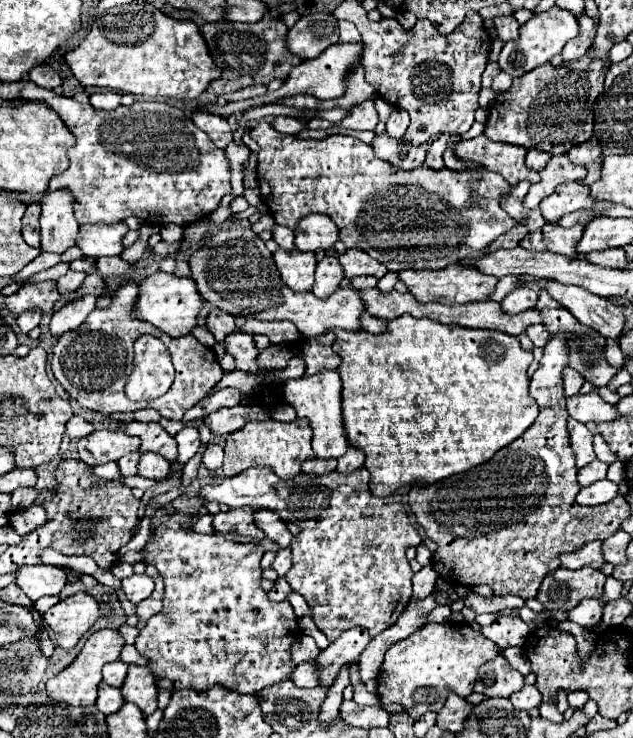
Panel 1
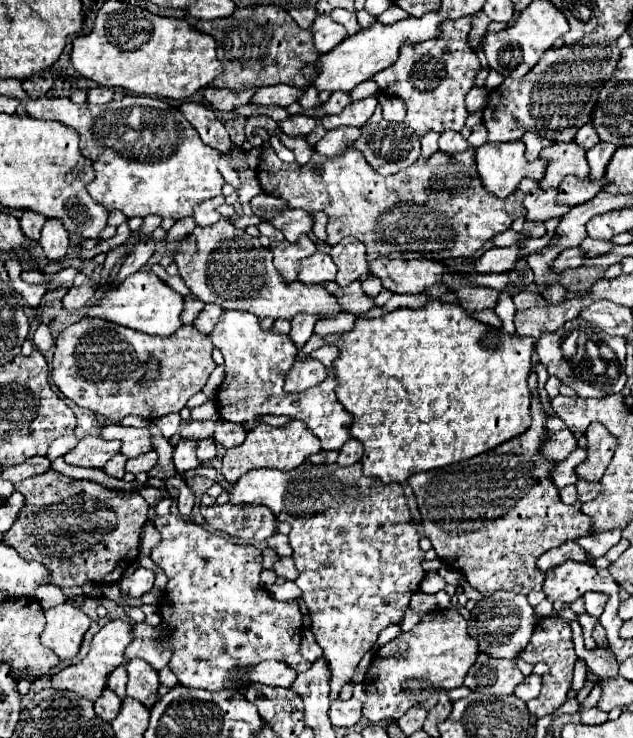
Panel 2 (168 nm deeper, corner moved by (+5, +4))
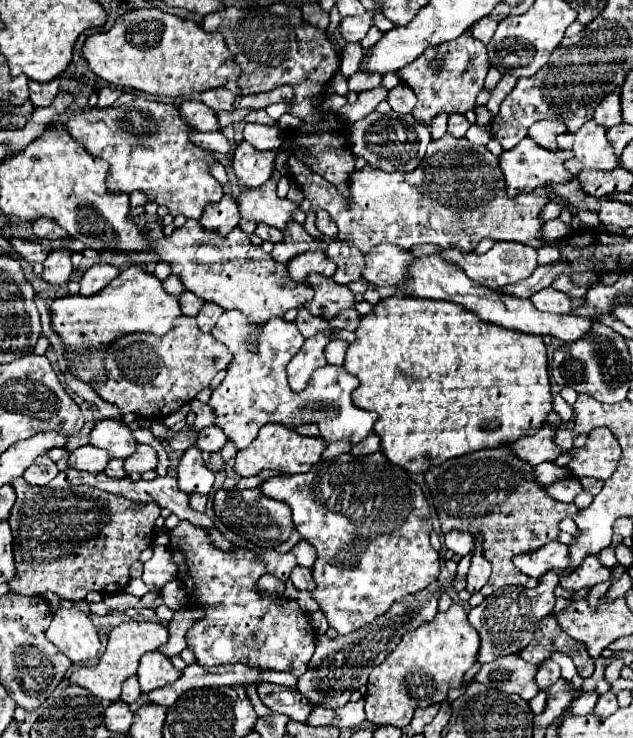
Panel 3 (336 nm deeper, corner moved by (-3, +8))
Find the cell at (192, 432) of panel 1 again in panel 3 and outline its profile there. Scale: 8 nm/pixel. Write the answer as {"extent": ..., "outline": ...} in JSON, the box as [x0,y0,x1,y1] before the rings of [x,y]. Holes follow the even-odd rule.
{"extent":[178,446,214,494],"outline":[[[192,446],[184,452],[180,464],[178,464],[178,488],[192,494],[210,494],[214,484],[214,474],[204,466],[202,452]]]}

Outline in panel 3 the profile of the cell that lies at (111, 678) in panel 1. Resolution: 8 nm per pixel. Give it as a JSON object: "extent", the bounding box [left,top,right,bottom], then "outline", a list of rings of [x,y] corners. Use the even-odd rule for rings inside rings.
{"extent":[120,676,140,704],"outline":[[[132,676],[130,680],[126,680],[126,684],[124,684],[124,688],[122,688],[122,694],[120,694],[120,700],[122,702],[126,702],[126,704],[130,704],[130,702],[136,702],[138,700],[138,696],[140,696],[140,686],[138,686],[138,678],[136,676]]]}

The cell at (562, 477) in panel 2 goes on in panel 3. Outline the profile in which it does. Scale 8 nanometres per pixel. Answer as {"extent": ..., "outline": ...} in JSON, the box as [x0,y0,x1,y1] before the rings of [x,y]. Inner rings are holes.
{"extent":[534,462,570,486],"outline":[[[546,462],[546,464],[538,464],[534,466],[534,480],[540,484],[540,486],[546,486],[546,484],[552,484],[560,478],[566,478],[570,476],[568,468],[564,466],[556,466],[554,462]]]}

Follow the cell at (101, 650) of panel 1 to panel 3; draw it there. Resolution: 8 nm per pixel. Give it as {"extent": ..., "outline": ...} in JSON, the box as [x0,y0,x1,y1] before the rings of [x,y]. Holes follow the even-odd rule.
{"extent":[70,622,168,702],"outline":[[[124,622],[120,626],[116,626],[110,636],[108,636],[108,648],[102,654],[100,662],[96,666],[82,666],[78,670],[72,672],[70,682],[78,684],[86,690],[90,690],[94,696],[102,698],[102,700],[110,700],[116,702],[120,698],[120,690],[126,678],[136,674],[138,662],[146,652],[154,652],[158,650],[162,644],[168,642],[168,626],[162,622]]]}

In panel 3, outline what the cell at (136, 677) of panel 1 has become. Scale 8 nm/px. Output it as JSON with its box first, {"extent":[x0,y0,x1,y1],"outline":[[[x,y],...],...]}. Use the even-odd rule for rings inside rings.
{"extent":[138,652,182,692],"outline":[[[148,652],[142,656],[140,666],[138,666],[138,680],[142,692],[150,692],[160,686],[168,686],[176,682],[182,676],[180,670],[176,670],[162,652]]]}

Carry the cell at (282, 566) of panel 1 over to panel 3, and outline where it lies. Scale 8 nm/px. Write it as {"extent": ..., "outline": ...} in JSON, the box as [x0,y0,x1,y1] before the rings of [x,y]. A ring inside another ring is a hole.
{"extent":[290,568,314,592],"outline":[[[294,568],[290,580],[294,582],[296,590],[306,590],[306,592],[312,592],[314,590],[314,580],[312,580],[312,570],[310,568]]]}

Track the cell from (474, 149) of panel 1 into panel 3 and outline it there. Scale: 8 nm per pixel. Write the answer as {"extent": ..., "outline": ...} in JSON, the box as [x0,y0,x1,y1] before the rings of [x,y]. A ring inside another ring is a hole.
{"extent":[500,136,576,196],"outline":[[[528,136],[524,140],[520,140],[520,144],[512,150],[506,150],[502,156],[500,156],[500,168],[506,176],[506,192],[508,196],[518,196],[522,192],[530,192],[534,190],[536,186],[544,186],[544,184],[556,184],[556,182],[570,182],[572,178],[576,178],[574,174],[570,174],[566,168],[564,168],[564,162],[572,158],[572,152],[564,152],[564,150],[558,150],[558,152],[550,152],[550,150],[544,150],[540,148],[538,144],[534,144],[534,140],[530,140]]]}

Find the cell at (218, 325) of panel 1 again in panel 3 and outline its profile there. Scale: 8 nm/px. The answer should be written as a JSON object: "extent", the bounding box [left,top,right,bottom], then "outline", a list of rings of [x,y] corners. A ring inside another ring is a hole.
{"extent":[196,304,222,332],"outline":[[[204,304],[202,310],[198,312],[196,320],[198,320],[198,328],[202,332],[210,332],[214,328],[214,324],[218,322],[218,318],[222,316],[222,308],[218,308],[216,304]]]}

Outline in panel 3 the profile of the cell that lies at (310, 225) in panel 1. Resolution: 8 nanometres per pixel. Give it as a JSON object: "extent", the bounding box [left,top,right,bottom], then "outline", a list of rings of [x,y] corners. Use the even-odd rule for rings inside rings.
{"extent":[236,180,298,230],"outline":[[[276,180],[264,182],[260,188],[244,188],[242,194],[236,198],[240,216],[244,220],[262,222],[268,226],[274,226],[278,230],[286,228],[286,222],[290,220],[290,214],[298,208],[290,200],[282,200],[276,194]]]}

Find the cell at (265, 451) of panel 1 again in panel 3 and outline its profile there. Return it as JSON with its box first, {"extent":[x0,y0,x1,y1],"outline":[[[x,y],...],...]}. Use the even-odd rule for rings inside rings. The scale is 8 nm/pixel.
{"extent":[234,424,326,476],"outline":[[[266,424],[266,428],[262,428],[258,438],[248,448],[236,454],[234,470],[240,476],[256,476],[262,470],[278,470],[284,474],[308,472],[320,460],[324,448],[326,448],[326,442],[322,438],[306,438],[282,424]]]}

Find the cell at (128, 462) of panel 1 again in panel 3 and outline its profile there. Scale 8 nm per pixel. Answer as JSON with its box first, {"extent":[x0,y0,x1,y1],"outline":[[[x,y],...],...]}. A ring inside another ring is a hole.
{"extent":[104,458,126,478],"outline":[[[114,458],[108,462],[108,466],[104,468],[104,474],[110,476],[110,478],[124,478],[126,472],[124,472],[124,460],[120,458]]]}

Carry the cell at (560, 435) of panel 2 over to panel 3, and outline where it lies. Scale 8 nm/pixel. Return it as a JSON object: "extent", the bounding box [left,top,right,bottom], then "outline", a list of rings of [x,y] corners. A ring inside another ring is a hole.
{"extent":[508,424,562,466],"outline":[[[544,424],[534,436],[524,436],[516,442],[510,442],[508,448],[516,458],[532,466],[538,466],[542,462],[554,462],[562,452],[554,444],[552,436],[554,436],[554,430],[548,424]]]}

